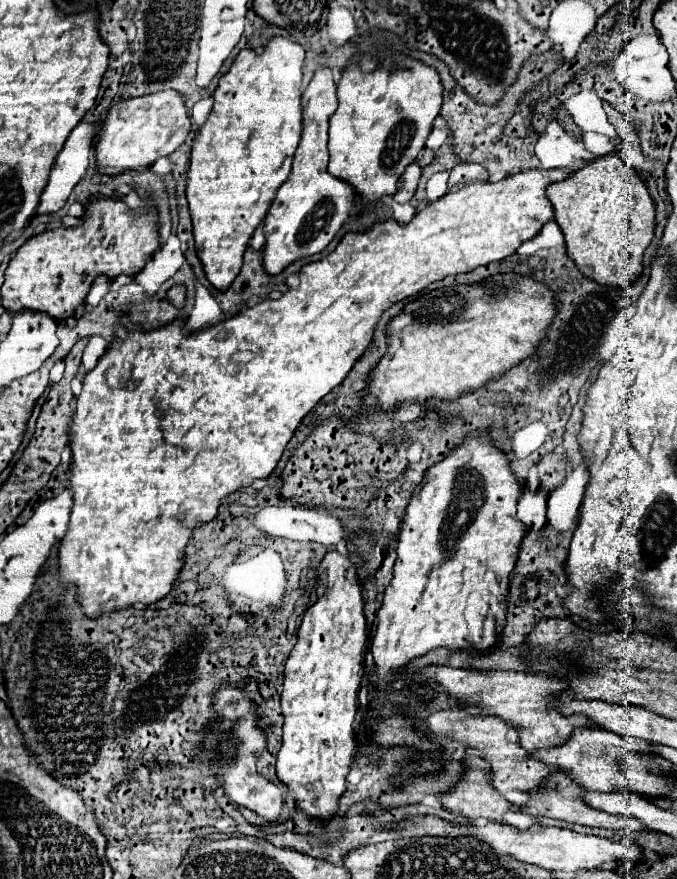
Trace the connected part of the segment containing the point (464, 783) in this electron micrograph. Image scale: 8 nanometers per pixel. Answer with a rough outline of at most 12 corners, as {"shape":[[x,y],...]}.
{"shape":[[466,755],[466,775],[438,795],[448,811],[502,821],[512,805],[492,787],[488,761]]}

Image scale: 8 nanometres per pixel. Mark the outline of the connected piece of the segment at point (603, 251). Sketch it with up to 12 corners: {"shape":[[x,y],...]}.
{"shape":[[610,153],[546,195],[568,257],[632,287],[656,229],[640,175]]}

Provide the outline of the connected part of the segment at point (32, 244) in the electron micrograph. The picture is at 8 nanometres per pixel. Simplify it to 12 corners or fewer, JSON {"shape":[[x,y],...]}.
{"shape":[[92,199],[74,229],[28,239],[2,285],[10,313],[64,321],[98,275],[160,249],[150,201]]}

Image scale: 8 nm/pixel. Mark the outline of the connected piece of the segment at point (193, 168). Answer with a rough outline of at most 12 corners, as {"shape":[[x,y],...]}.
{"shape":[[274,37],[220,77],[186,199],[226,291],[288,179],[304,49]]}

